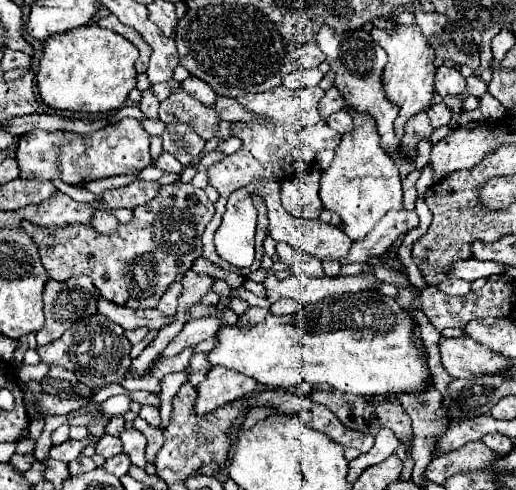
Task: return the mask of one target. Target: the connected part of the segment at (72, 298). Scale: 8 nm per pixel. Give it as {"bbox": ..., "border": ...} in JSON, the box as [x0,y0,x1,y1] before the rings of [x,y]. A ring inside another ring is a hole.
{"bbox":[36,276,98,346],"border":[[[70,276],[68,280],[64,282],[56,282],[56,280],[48,280],[46,286],[44,286],[44,314],[46,314],[46,324],[44,328],[36,334],[36,340],[38,340],[38,346],[44,346],[48,342],[54,342],[58,340],[76,320],[80,318],[86,318],[86,316],[92,316],[96,314],[96,304],[98,304],[98,290],[96,286],[92,284],[92,278],[90,276]]]}

